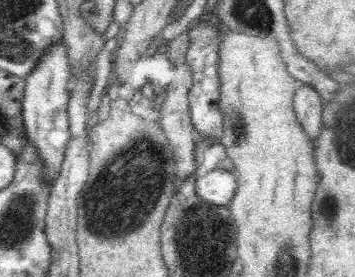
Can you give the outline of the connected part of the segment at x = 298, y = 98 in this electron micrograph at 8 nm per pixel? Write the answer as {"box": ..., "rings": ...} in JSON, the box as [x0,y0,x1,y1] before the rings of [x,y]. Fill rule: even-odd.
{"box":[293,83,322,143],"rings":[[[301,83],[293,96],[293,109],[311,143],[322,130],[322,98],[309,84]]]}

